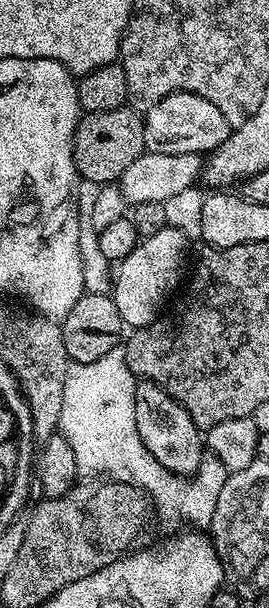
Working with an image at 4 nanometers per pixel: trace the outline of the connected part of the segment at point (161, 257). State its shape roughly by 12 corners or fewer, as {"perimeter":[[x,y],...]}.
{"perimeter":[[167,227],[117,262],[123,326],[151,325],[182,277],[188,239]]}

